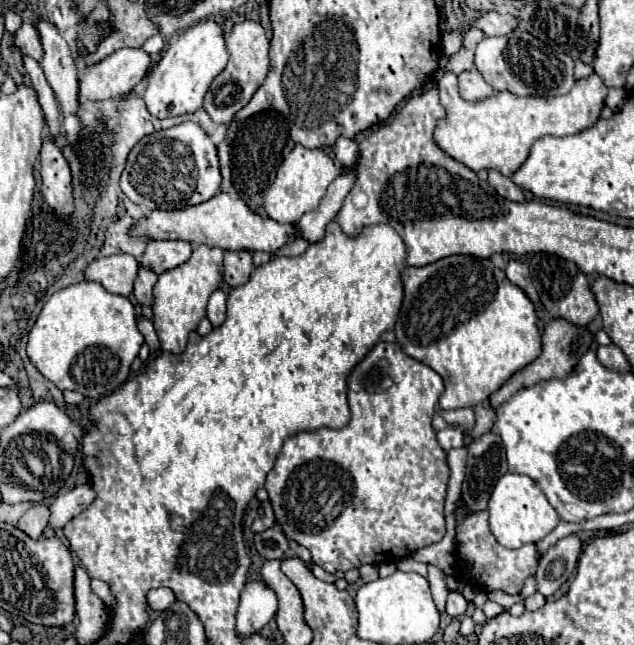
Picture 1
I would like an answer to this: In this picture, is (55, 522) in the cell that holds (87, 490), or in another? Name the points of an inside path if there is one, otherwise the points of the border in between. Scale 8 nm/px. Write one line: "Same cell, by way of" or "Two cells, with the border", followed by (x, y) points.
Same cell, by way of (78, 493)

